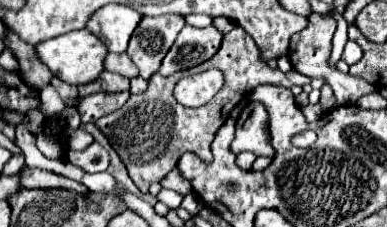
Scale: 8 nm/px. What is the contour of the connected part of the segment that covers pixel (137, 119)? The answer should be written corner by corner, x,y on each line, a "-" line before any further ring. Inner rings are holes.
235,25
235,29
223,37
219,51
209,61
205,61
189,71
173,73
169,77
155,73
149,79
149,87
145,93
131,95
129,101
121,109
101,117
95,125
103,131
103,135
109,139
113,149
117,149
117,155
121,157
121,161
125,161
125,167
129,169
129,177
133,179
133,183
141,189
141,193
147,193
149,185
153,181
161,181
177,165
179,157
187,151
194,152
207,163
211,162
213,155
210,145
217,129
221,129
221,125
229,117
231,109
249,91
253,91
261,83
271,83
271,85
281,85
281,87
291,89
293,85
311,83
311,79
293,69
289,73
271,69
267,63
263,63
259,59
259,49
257,49
253,37
247,35
239,25
-
213,67
221,69
225,73
225,85
221,91
203,107
187,109
187,107
179,105
173,97
175,83
186,75
200,73
213,69

